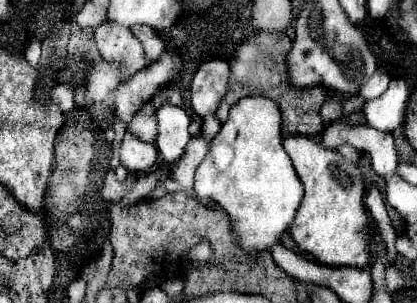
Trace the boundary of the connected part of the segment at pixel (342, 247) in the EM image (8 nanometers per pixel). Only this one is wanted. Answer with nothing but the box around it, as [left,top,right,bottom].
[283,135,371,267]

